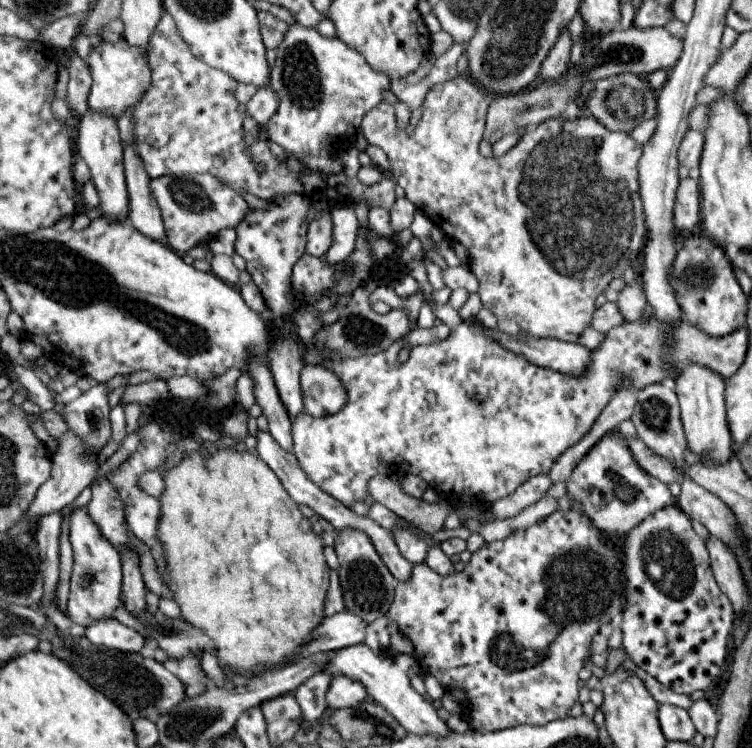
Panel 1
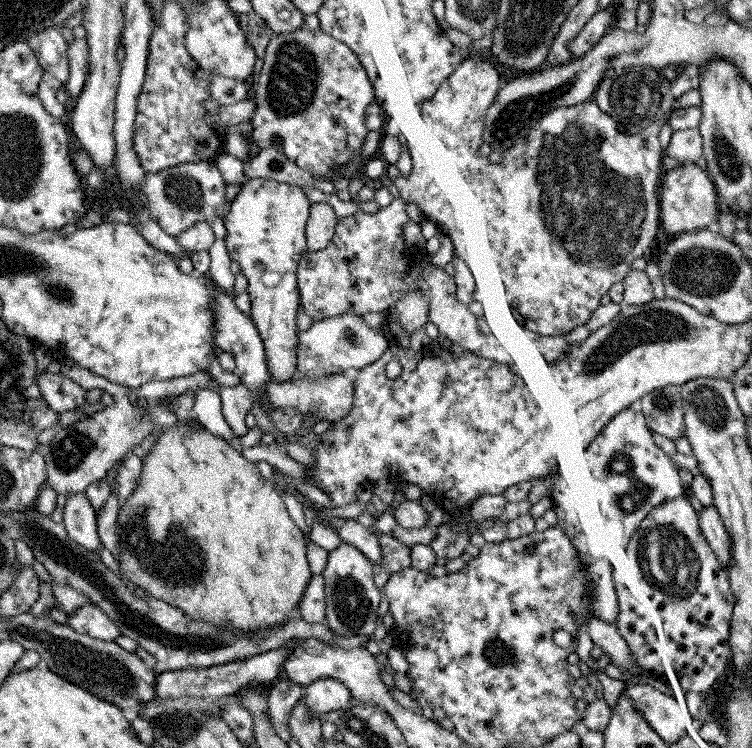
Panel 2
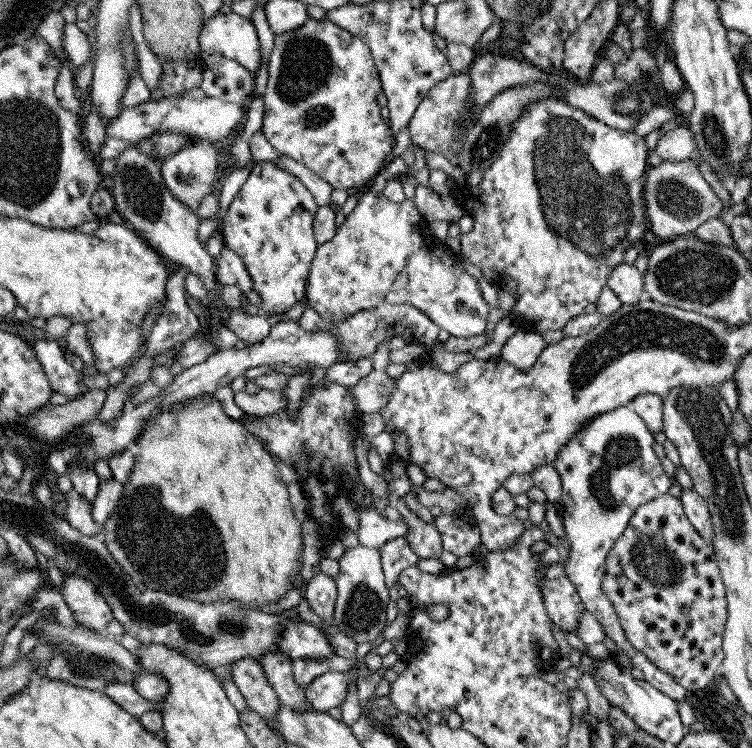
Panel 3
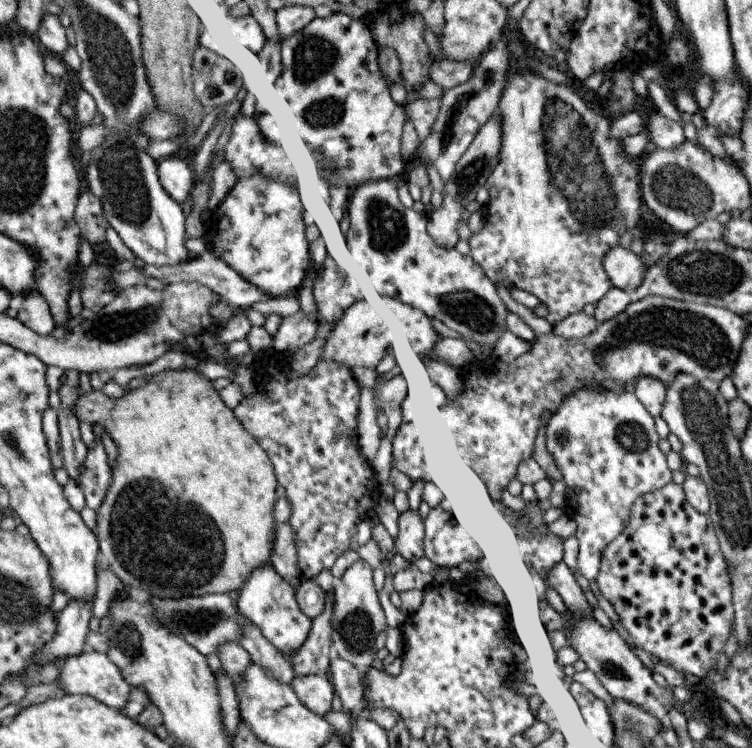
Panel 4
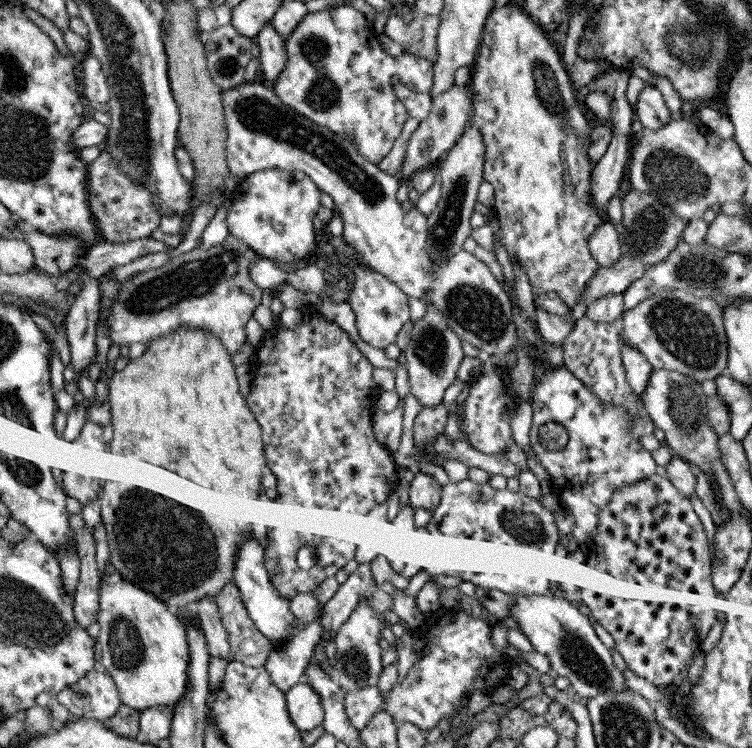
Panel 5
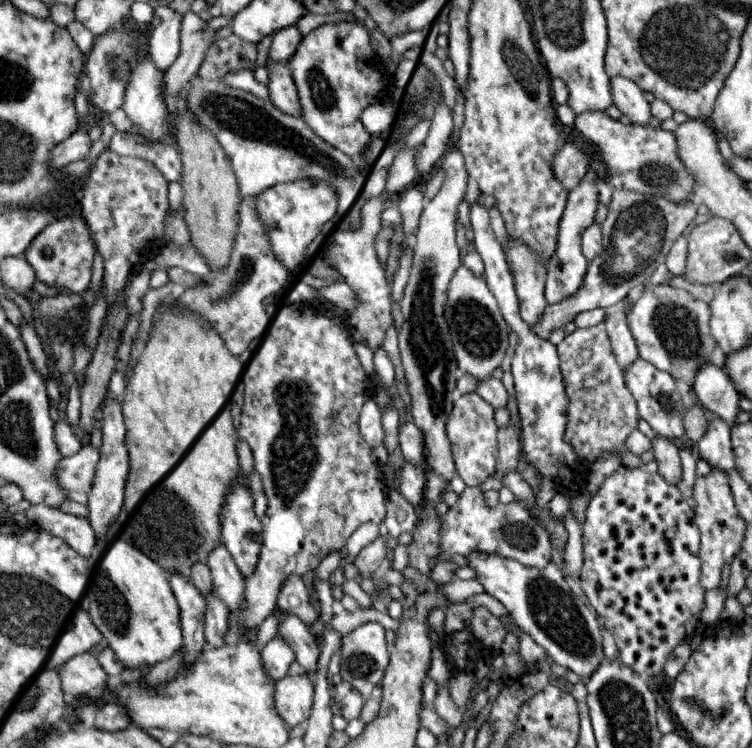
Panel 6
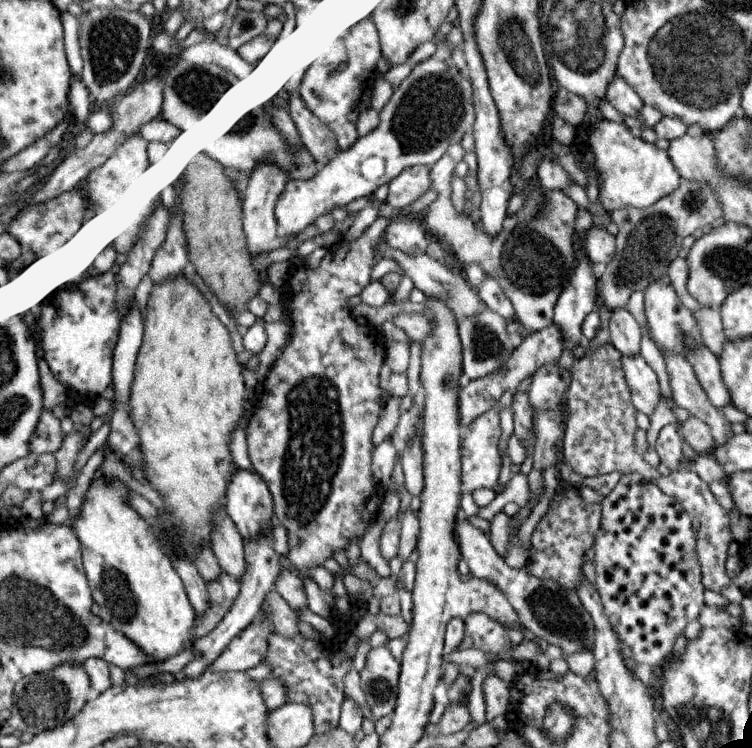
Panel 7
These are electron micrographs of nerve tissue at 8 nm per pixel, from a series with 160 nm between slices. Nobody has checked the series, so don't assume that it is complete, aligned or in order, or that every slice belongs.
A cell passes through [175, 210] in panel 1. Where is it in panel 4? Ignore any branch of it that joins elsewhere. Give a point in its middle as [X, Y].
[176, 172]

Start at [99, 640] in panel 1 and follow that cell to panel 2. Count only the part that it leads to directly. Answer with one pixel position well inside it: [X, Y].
[90, 621]

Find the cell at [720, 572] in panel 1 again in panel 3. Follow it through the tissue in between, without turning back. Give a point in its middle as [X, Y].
[695, 507]

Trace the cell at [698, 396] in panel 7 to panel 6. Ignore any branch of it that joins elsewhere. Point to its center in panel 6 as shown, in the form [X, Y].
[715, 447]

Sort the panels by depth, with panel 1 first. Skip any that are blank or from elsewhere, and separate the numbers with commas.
1, 2, 3, 4, 5, 6, 7

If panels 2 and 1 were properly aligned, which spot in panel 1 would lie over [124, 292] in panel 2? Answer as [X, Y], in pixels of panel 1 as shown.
[131, 289]

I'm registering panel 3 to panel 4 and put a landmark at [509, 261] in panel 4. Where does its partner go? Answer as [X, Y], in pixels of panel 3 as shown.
[507, 262]

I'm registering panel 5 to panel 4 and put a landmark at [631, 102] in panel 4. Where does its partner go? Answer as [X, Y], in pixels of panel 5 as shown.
[629, 94]

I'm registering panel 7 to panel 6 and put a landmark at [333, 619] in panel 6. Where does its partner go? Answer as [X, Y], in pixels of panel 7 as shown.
[345, 633]

